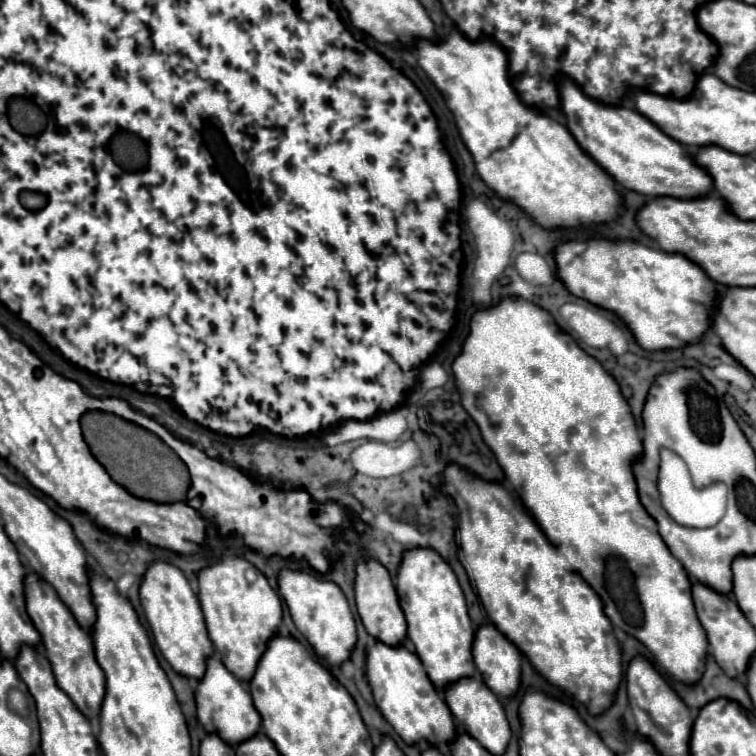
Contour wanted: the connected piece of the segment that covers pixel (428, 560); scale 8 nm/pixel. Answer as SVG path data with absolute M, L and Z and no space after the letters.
M409 549L403 553L395 579L399 603L407 617L407 637L411 639L417 657L421 659L429 679L437 685L437 689L445 689L449 681L475 675L477 671L473 671L475 665L471 655L475 629L467 615L459 581L445 559L435 549Z

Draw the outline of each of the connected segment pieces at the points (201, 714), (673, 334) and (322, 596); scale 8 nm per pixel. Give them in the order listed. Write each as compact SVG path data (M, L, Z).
M207 659L205 675L197 681L195 687L195 701L197 701L197 719L205 727L207 733L217 733L223 741L229 741L231 745L237 745L241 737L253 737L253 733L259 731L261 717L253 705L253 699L249 697L249 691L245 689L243 681L235 679L231 671L217 659Z
M571 241L553 249L557 277L579 299L617 313L633 331L637 343L647 349L675 349L699 341L711 323L715 283L679 253L647 247L639 241Z
M281 569L277 581L279 595L285 599L295 627L305 635L315 653L327 659L331 665L341 665L345 659L349 659L351 649L357 641L357 633L349 603L339 585L293 569Z

